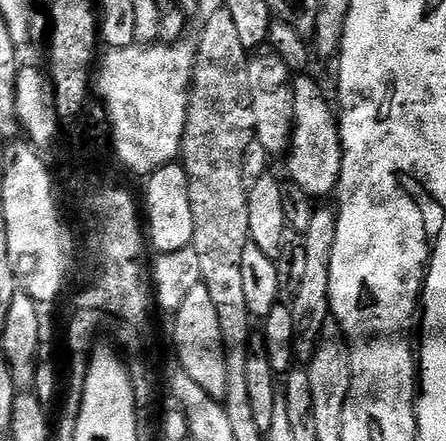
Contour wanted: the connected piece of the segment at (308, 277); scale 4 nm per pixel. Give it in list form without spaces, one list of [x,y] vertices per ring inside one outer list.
[[[317,206],[311,218],[311,224],[303,233],[306,249],[307,267],[303,280],[299,282],[290,300],[294,317],[294,341],[292,353],[297,360],[311,360],[316,346],[324,338],[324,326],[332,313],[330,305],[330,257],[334,257],[334,241],[338,241],[337,212],[328,207]]]

